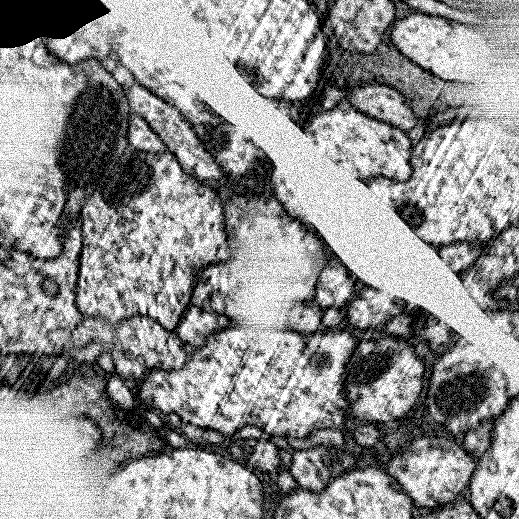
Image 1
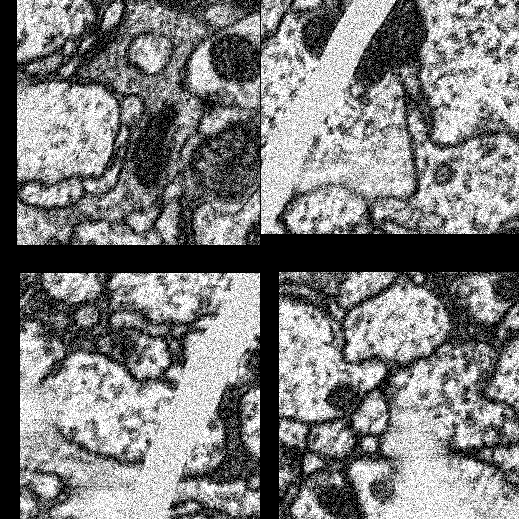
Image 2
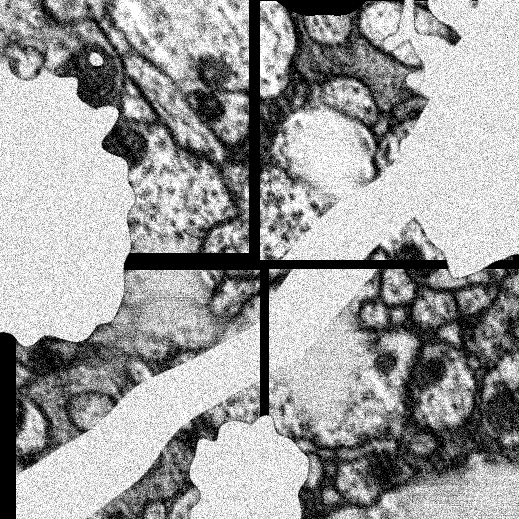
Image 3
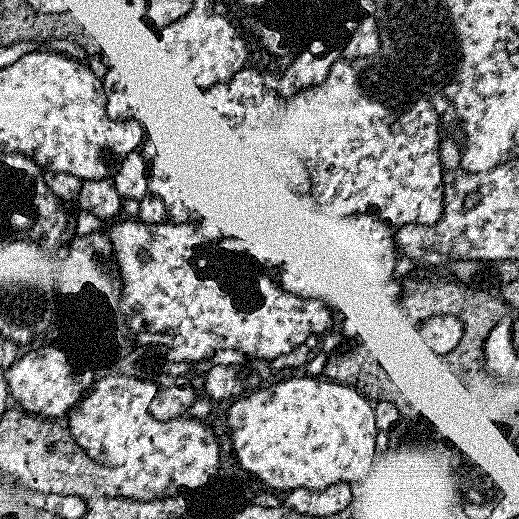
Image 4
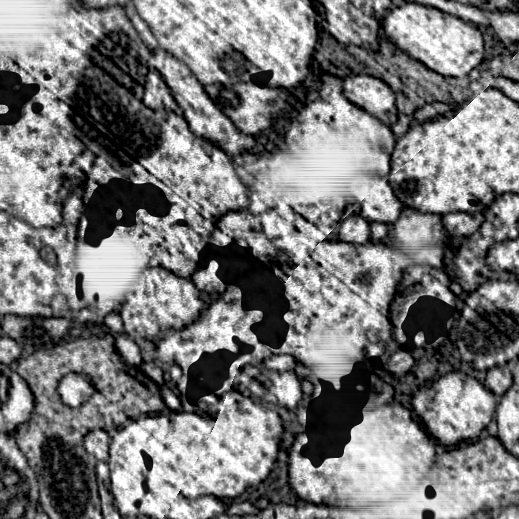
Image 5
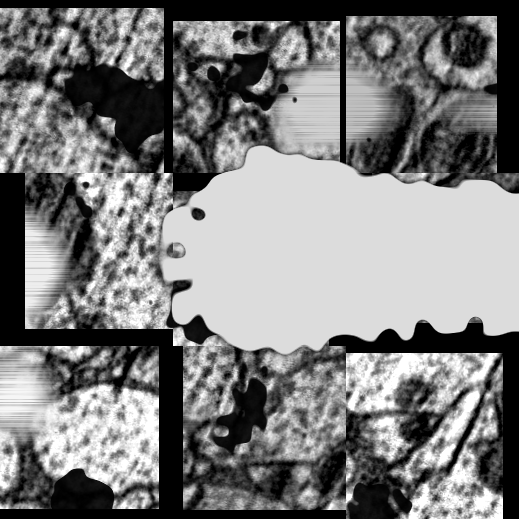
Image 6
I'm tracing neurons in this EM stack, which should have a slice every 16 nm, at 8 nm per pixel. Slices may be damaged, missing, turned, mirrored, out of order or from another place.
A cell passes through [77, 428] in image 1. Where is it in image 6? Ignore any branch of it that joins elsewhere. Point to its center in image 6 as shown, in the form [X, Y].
[380, 43]

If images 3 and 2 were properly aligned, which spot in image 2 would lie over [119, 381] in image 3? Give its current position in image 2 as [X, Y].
[128, 23]

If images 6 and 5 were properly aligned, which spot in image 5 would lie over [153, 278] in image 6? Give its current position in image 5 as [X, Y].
[11, 137]

